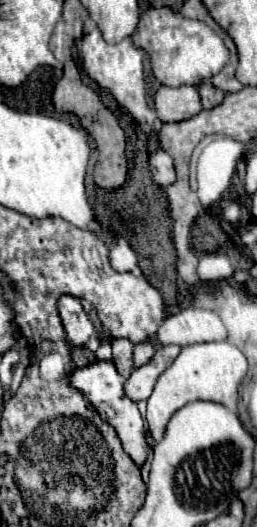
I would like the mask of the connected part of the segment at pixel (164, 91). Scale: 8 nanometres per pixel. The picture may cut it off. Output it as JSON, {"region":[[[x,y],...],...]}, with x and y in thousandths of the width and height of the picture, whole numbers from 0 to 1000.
{"region":[[[708,161],[708,165],[623,165],[599,180],[607,214],[630,233],[724,230],[786,211],[770,165]]]}

